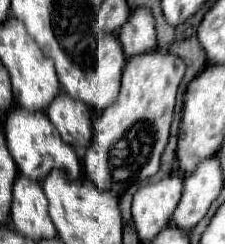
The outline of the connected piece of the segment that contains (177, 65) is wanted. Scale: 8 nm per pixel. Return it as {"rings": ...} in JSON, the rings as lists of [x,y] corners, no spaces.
{"rings":[[[151,51],[151,55],[139,55],[139,59],[129,59],[129,63],[123,69],[121,91],[115,103],[107,107],[93,121],[93,141],[83,157],[85,175],[99,191],[109,191],[115,197],[121,197],[121,193],[125,193],[131,185],[139,181],[147,181],[159,171],[161,155],[169,139],[169,127],[171,127],[173,107],[175,107],[175,93],[183,79],[183,73],[185,73],[185,63],[167,51]]]}

